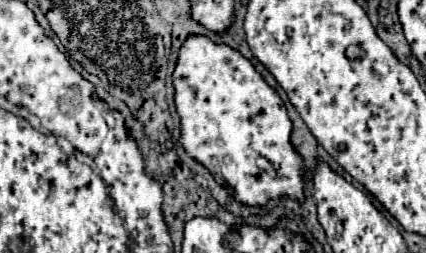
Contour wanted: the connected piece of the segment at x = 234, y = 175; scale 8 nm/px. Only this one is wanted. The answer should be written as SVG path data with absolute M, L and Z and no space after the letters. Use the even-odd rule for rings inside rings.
M189 36L179 52L179 60L173 72L175 104L181 116L181 144L189 156L205 164L215 178L227 188L235 190L235 198L247 206L263 206L269 198L289 196L303 202L303 180L301 180L301 158L295 154L289 136L291 120L287 116L283 100L277 92L261 78L261 74L229 46L219 46L205 36ZM267 156L275 174L267 174L257 168L255 160Z

